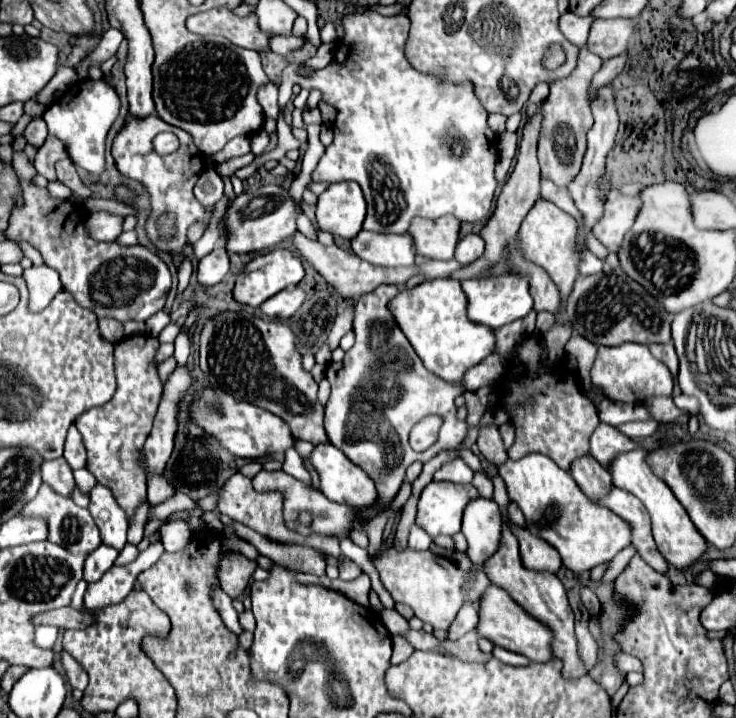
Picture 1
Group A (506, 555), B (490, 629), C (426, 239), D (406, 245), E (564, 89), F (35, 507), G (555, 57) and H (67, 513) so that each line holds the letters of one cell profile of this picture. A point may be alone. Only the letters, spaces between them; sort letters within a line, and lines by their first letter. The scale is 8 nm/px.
A
B
C
D
E
F H
G

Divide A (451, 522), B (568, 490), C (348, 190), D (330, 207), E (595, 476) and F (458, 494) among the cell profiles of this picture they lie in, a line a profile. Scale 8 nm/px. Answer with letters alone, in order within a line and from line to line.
A F
B
C D
E

